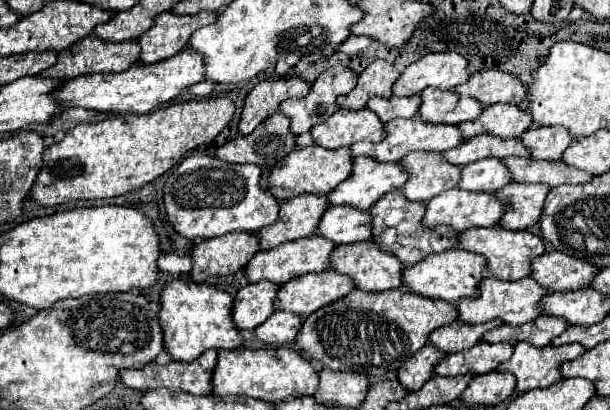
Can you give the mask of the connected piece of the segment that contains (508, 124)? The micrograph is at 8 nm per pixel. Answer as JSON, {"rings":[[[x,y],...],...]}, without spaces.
{"rings":[[[497,103],[497,105],[485,107],[477,119],[459,123],[457,127],[465,139],[481,133],[517,139],[521,137],[521,133],[525,133],[525,129],[531,127],[531,117],[527,111],[521,111],[517,105]]]}

